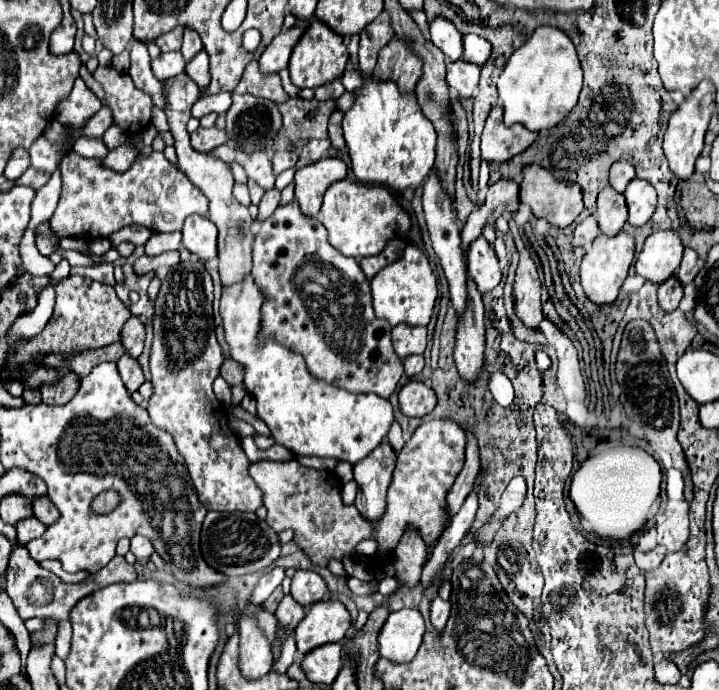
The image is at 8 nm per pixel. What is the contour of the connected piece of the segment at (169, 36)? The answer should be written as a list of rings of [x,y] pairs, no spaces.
[[[175,27],[173,31],[157,37],[157,45],[163,53],[179,51],[181,49],[181,39],[183,39],[183,27]]]

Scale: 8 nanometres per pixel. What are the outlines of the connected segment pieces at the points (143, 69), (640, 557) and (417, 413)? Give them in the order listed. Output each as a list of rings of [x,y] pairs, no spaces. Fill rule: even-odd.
[[[133,39],[129,51],[131,51],[131,69],[129,69],[129,75],[131,75],[133,83],[139,89],[143,89],[145,93],[149,93],[151,99],[153,99],[153,103],[163,109],[165,97],[161,93],[161,83],[151,73],[151,57],[147,53],[147,45],[143,41]]]
[[[655,547],[655,549],[649,551],[649,553],[635,551],[635,563],[637,563],[637,567],[639,567],[643,573],[645,573],[645,571],[651,571],[651,569],[657,569],[663,559],[665,559],[665,549],[663,549],[663,547]]]
[[[409,381],[399,391],[399,409],[407,417],[425,417],[435,403],[435,391],[423,381]]]

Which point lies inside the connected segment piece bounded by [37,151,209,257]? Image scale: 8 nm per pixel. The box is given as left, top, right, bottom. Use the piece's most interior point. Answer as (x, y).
(96, 201)

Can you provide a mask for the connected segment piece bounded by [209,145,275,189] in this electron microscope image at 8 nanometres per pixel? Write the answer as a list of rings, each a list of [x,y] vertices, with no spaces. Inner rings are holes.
[[[221,145],[209,155],[215,155],[224,162],[230,163],[232,160],[240,163],[249,179],[255,179],[255,182],[263,189],[271,189],[275,185],[275,175],[271,169],[271,157],[267,151],[254,151],[245,153],[239,147],[229,149],[227,145]]]

